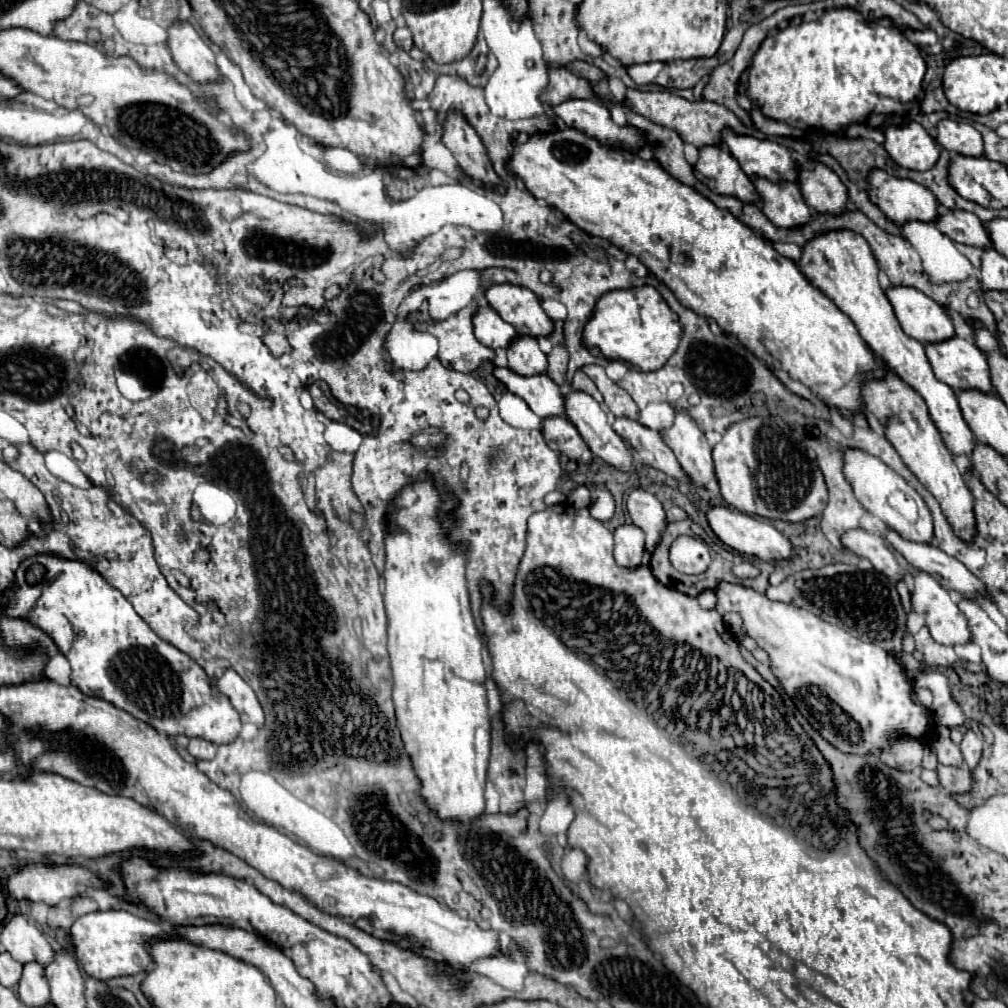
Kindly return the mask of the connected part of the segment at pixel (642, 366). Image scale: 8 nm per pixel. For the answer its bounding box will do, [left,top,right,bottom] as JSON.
[583,286,681,370]

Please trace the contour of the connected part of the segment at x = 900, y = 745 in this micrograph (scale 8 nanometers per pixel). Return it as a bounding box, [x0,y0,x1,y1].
[881,742,925,772]

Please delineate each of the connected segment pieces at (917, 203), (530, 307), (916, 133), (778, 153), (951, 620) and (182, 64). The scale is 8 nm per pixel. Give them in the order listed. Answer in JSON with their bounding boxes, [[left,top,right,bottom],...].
[[867,168,937,222],[485,284,553,336],[885,122,939,170],[721,128,795,182],[911,572,969,644],[167,20,219,82]]

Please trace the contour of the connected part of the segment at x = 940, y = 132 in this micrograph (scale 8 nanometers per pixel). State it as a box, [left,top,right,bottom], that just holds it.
[937,120,983,158]

